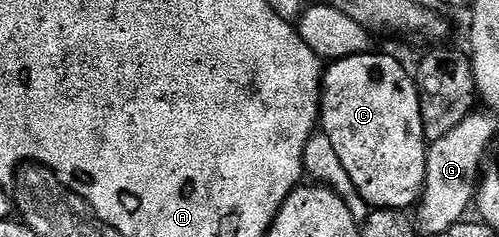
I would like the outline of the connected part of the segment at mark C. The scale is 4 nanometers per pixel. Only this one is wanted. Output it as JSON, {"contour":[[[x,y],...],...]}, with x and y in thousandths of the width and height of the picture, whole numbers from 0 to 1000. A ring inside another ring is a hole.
{"contour":[[[739,215],[667,253],[645,321],[639,435],[643,557],[657,578],[679,650],[689,713],[723,831],[743,878],[816,886],[844,835],[856,730],[858,591],[846,536],[840,401],[828,312],[790,241]]]}

